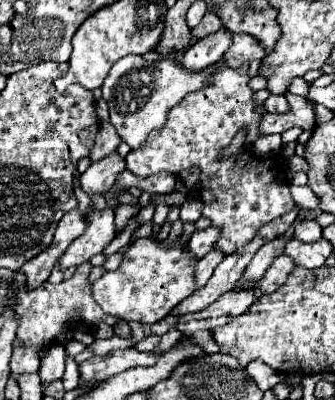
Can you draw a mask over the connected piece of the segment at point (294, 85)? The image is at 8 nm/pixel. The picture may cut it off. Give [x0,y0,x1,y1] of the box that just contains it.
[289,77,312,103]

